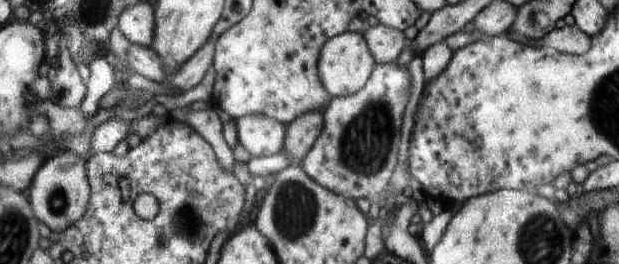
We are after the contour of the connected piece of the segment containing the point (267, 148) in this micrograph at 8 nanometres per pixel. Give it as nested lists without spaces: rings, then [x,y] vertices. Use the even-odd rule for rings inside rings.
[[[248,115],[238,119],[238,143],[254,157],[272,157],[286,147],[288,125],[268,117],[268,115]]]

